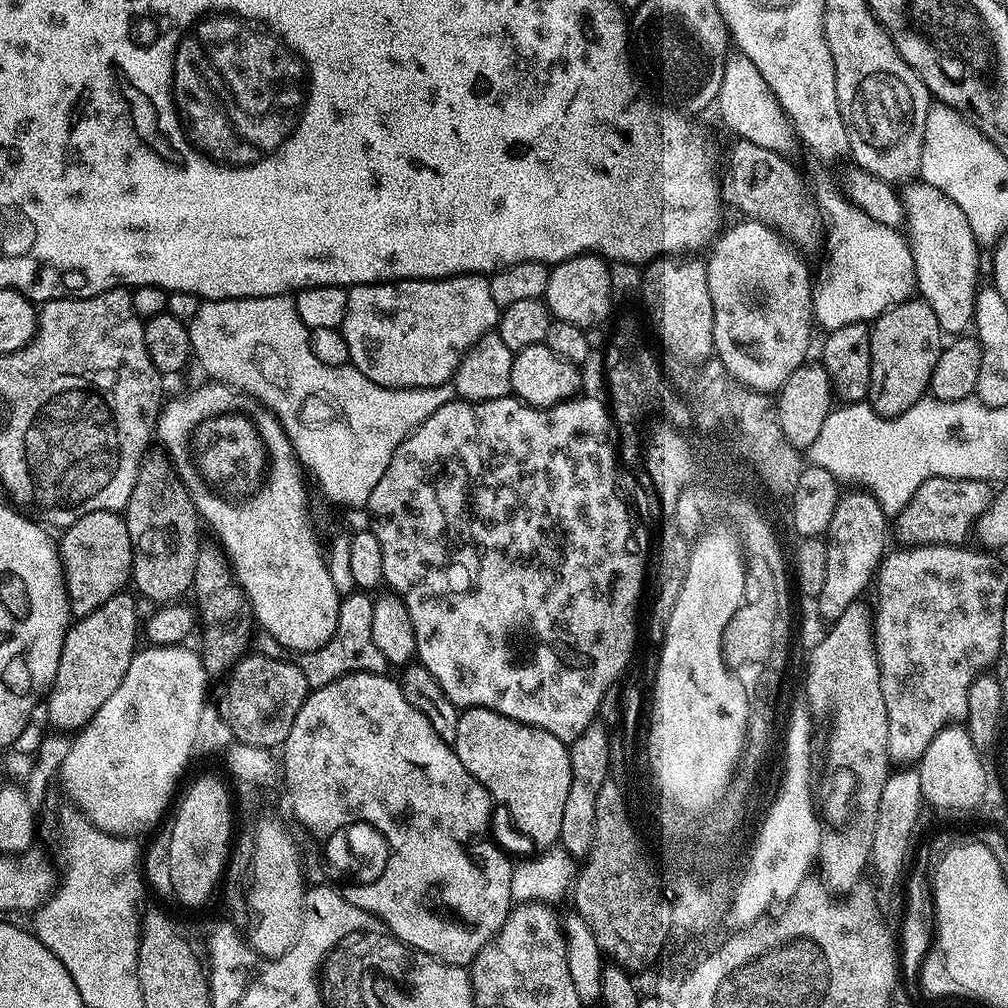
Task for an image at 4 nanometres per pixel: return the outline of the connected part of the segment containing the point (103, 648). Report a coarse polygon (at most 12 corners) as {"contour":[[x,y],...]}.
{"contour":[[137,597],[68,625],[47,723],[79,732],[138,651]]}

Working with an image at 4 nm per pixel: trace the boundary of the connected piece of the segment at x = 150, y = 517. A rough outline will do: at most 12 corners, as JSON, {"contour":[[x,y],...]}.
{"contour":[[167,455],[145,459],[122,510],[135,591],[176,602],[202,521]]}

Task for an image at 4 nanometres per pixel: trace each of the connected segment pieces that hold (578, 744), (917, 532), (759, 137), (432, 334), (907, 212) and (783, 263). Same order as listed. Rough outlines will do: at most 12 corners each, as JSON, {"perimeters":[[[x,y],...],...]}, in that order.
{"perimeters":[[[609,729],[571,741],[559,847],[587,857],[610,766]],[[935,476],[894,518],[904,546],[960,546],[992,504],[987,480]],[[750,58],[725,59],[718,109],[733,137],[791,157],[796,127]],[[484,274],[348,288],[348,358],[449,383],[499,325]],[[942,190],[899,193],[919,295],[941,333],[976,314],[981,245]],[[757,220],[706,256],[714,356],[776,394],[809,359],[814,280]]]}

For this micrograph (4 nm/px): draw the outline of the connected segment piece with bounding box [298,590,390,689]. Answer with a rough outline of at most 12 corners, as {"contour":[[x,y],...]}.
{"contour":[[343,597],[338,626],[298,663],[309,689],[351,672],[385,675],[373,597]]}

